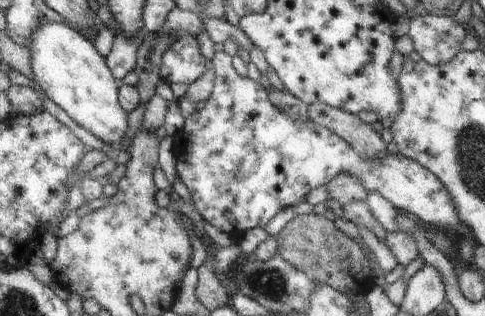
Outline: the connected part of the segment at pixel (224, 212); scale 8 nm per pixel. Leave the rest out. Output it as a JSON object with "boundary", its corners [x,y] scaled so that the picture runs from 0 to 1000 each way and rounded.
{"boundary":[[[464,158],[445,165],[437,193],[443,209],[443,256],[423,342],[398,354],[367,424],[357,430],[365,557],[390,598],[406,671],[435,718],[452,722],[482,750],[497,750],[522,722],[546,722],[581,661],[616,646],[637,604],[649,601],[654,589],[674,585],[695,551],[732,557],[755,611],[786,614],[812,661],[854,677],[926,747],[940,741],[944,709],[955,709],[922,595],[856,506],[831,500],[823,487],[798,487],[786,506],[748,500],[676,405],[666,405],[639,377],[633,386],[600,377],[588,354],[567,342],[536,263],[489,234],[478,180]]]}

